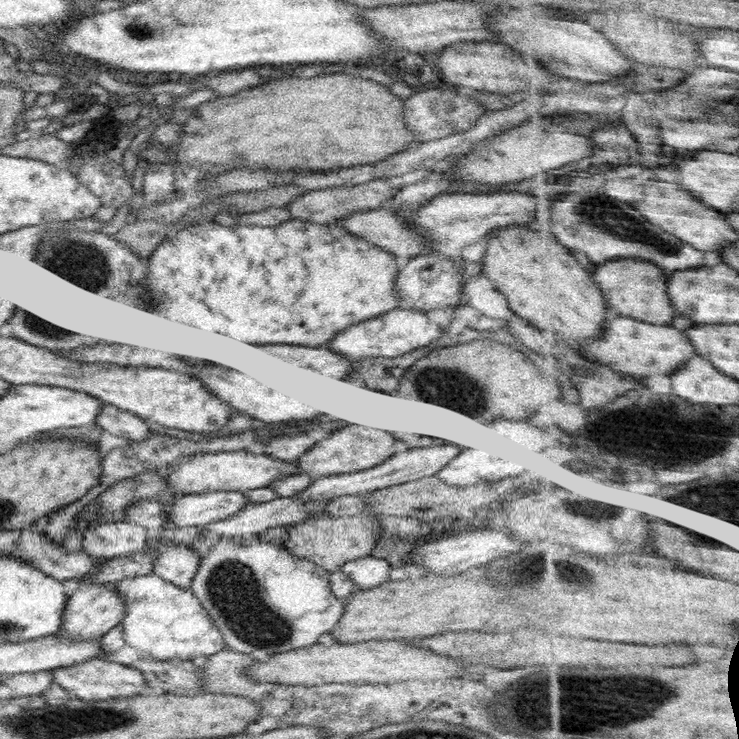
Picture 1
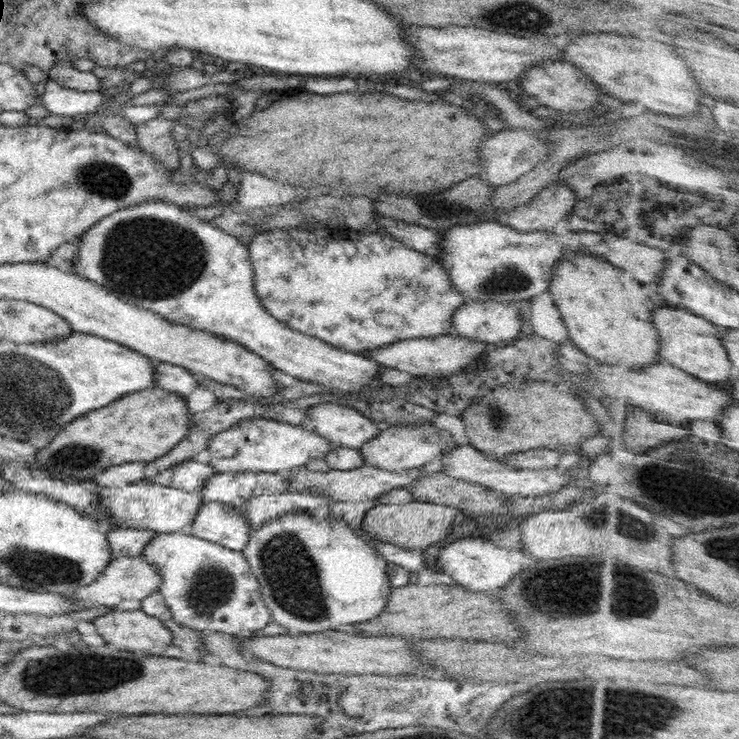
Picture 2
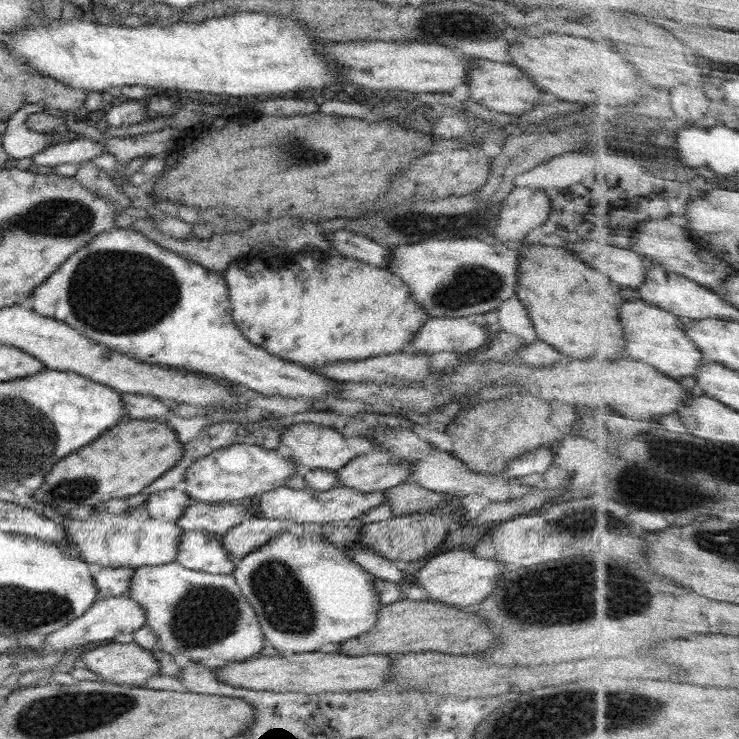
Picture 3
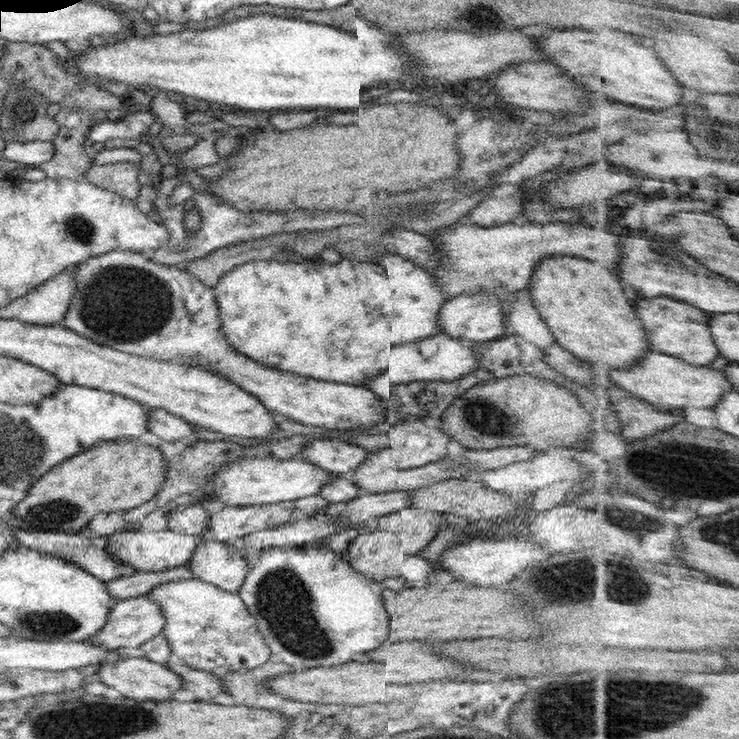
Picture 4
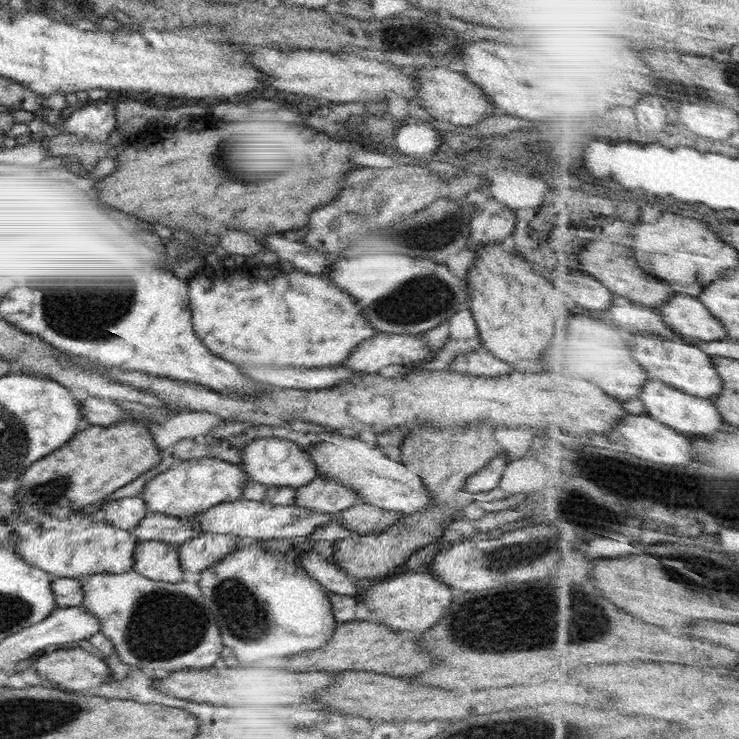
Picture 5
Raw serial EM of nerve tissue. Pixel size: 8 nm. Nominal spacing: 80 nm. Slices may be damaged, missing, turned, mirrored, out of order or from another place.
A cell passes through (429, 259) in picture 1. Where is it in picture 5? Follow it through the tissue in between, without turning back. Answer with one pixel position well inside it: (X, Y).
(383, 350)

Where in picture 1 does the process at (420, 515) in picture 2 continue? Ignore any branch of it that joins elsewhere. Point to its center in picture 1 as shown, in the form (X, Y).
(330, 542)

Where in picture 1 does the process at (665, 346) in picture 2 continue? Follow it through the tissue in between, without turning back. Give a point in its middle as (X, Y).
(640, 289)

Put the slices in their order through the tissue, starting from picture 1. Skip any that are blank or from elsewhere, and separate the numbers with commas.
1, 4, 2, 3, 5

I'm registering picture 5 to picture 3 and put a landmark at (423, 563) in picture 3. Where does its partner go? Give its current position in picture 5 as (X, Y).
(387, 582)

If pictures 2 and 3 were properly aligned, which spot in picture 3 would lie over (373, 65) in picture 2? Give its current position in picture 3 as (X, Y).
(331, 84)

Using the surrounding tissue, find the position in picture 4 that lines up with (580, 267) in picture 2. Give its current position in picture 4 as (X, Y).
(551, 261)

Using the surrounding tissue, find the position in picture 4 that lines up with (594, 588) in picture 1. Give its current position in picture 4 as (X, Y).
(645, 598)

